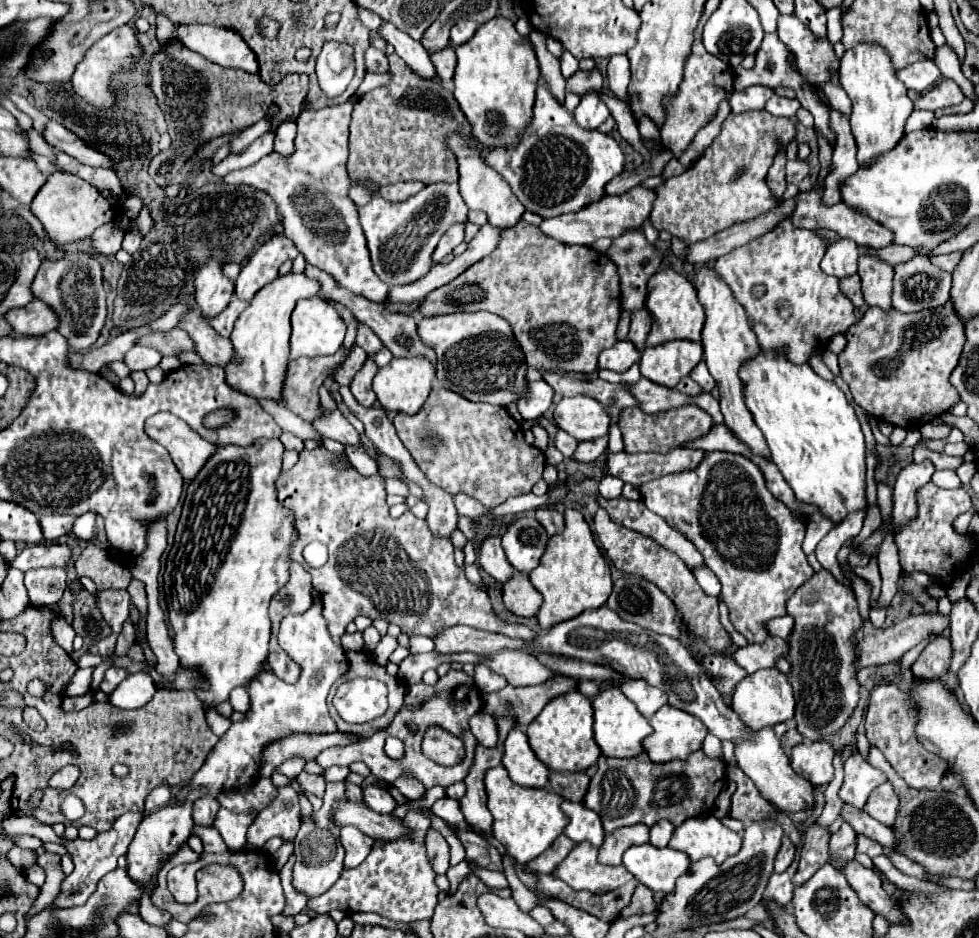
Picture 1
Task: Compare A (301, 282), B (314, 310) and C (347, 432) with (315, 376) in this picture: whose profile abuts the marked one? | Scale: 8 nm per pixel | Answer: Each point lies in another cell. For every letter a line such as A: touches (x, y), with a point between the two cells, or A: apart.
A: touches (284, 381)
B: touches (317, 355)
C: touches (319, 415)

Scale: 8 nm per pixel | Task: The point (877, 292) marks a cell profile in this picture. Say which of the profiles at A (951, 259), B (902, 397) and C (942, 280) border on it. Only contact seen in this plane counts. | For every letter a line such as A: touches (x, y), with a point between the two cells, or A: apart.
A: apart
B: touches (880, 307)
C: touches (891, 287)

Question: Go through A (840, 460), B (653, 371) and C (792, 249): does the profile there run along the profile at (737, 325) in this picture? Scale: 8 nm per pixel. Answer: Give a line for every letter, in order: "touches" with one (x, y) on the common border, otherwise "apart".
A: touches (747, 407)
B: touches (703, 350)
C: touches (740, 303)

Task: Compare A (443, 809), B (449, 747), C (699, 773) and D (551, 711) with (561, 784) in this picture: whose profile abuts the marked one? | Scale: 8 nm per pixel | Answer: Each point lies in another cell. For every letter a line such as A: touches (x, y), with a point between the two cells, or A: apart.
A: apart
B: apart
C: touches (586, 790)
D: touches (568, 772)

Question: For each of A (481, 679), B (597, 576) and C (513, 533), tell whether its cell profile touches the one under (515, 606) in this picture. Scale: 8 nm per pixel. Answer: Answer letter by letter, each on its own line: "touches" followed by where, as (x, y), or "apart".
A: apart
B: touches (538, 591)
C: touches (522, 572)

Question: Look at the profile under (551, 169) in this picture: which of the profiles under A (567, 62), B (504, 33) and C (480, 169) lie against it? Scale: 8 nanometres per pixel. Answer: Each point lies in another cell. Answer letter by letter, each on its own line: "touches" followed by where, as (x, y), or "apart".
A: apart
B: touches (526, 128)
C: touches (505, 180)

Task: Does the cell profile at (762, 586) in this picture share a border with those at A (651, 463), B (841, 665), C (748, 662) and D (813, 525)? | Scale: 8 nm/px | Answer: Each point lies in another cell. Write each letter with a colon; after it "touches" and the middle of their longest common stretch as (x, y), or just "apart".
A: touches (675, 474)
B: touches (795, 591)
C: touches (760, 641)
D: touches (804, 537)

